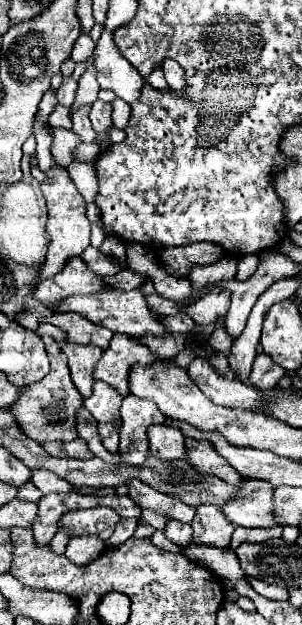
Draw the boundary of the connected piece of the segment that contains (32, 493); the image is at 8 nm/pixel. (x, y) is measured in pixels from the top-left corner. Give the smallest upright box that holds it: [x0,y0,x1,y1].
[17,481,43,501]

